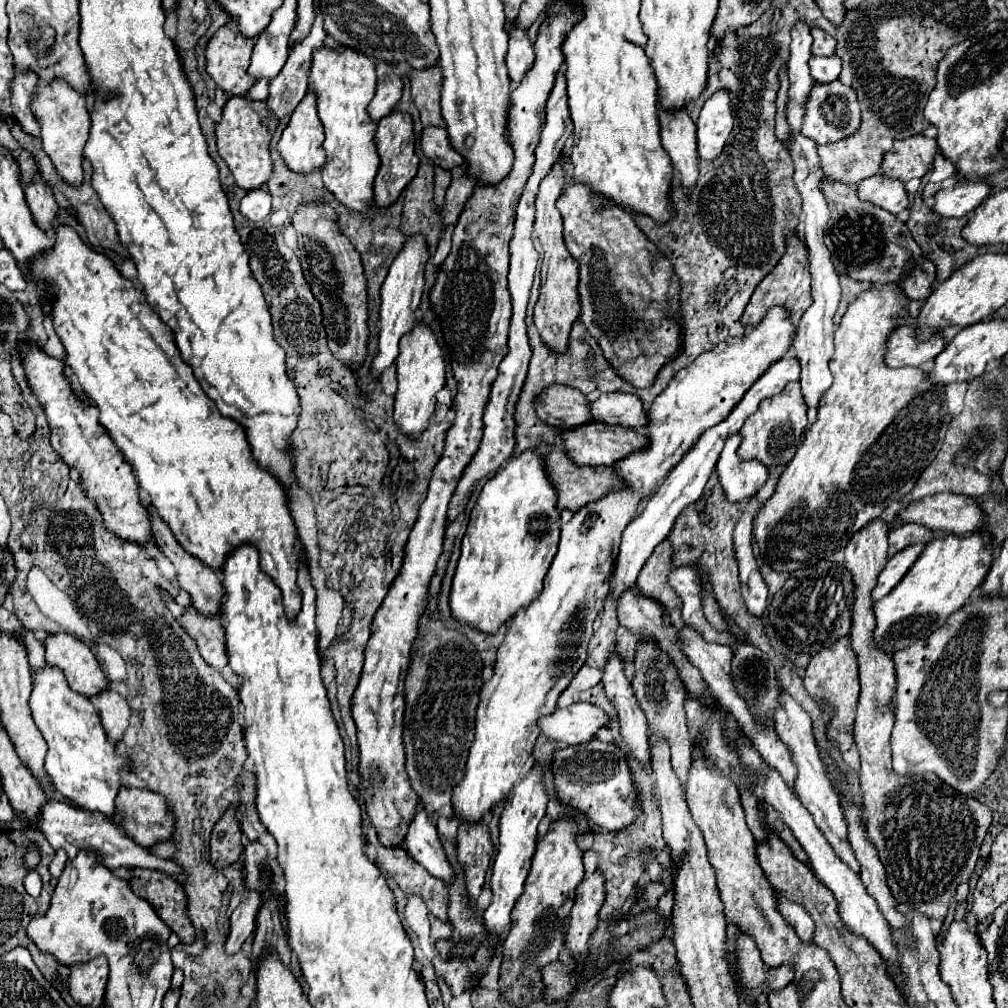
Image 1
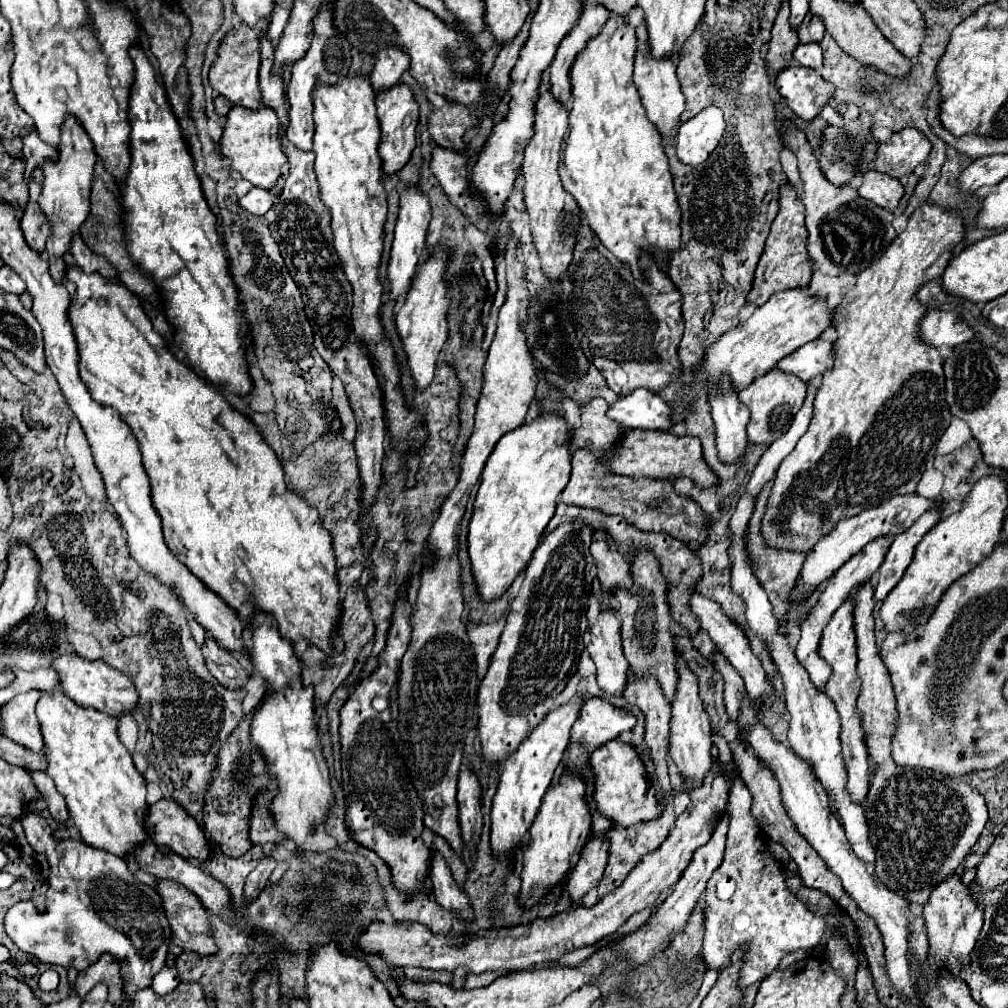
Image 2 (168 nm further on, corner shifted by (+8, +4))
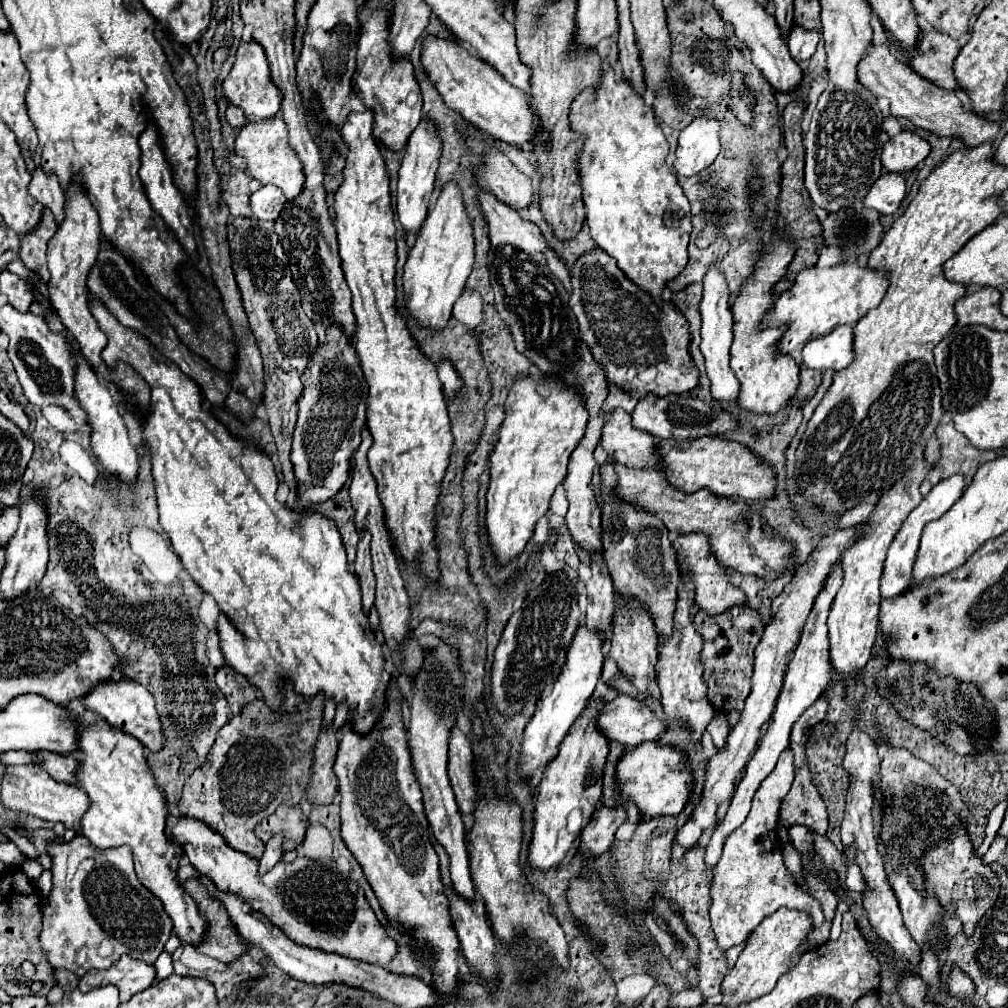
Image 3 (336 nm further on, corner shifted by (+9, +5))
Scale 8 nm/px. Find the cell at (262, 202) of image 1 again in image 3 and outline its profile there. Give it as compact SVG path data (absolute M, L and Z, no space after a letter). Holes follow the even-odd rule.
M263 186L251 194L251 210L259 220L277 220L287 198L277 186Z

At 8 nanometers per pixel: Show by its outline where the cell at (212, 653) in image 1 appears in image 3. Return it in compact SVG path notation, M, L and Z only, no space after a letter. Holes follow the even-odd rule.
M231 666L219 668L215 682L217 682L219 690L223 692L223 696L227 698L229 706L233 706L233 708L243 708L245 704L255 700L255 690L247 682L247 678L243 674L235 674L235 670Z

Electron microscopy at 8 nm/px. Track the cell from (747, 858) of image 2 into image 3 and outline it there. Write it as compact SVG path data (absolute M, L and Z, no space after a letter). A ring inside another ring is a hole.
M787 748L781 754L775 770L755 792L747 820L725 842L723 856L715 866L715 878L711 886L711 922L721 950L745 942L745 938L761 924L761 920L781 906L811 914L813 928L819 928L825 920L819 902L797 886L793 874L783 864L781 844L775 832L779 822L779 808L793 784L793 778L793 752Z

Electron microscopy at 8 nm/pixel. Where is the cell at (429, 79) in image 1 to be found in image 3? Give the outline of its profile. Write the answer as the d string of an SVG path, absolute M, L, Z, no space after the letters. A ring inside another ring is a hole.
M491 148L485 154L485 166L481 168L487 176L487 190L503 204L515 208L517 212L529 208L533 202L531 180L521 174L505 154Z

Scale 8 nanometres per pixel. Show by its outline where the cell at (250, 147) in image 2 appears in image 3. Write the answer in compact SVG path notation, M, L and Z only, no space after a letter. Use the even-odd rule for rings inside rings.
M273 116L271 120L263 120L263 124L247 124L239 130L235 152L243 156L249 164L249 172L253 178L257 178L261 184L275 184L283 190L287 200L295 200L303 192L305 174L303 164L297 158L295 150L289 146L289 132L287 124L281 116Z

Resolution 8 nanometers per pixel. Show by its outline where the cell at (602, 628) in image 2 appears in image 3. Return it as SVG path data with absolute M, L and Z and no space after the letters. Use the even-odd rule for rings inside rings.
M591 554L591 578L585 584L587 590L587 628L599 630L607 636L613 620L613 596L615 588L611 582L611 574L607 572L605 560L601 554Z

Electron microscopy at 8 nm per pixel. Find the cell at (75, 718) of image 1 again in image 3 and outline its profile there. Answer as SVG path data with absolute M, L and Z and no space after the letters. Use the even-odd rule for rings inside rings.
M85 712L79 722L79 752L85 756L81 770L77 774L79 788L83 788L91 800L91 808L81 820L83 836L95 848L117 848L131 846L137 878L153 892L155 898L163 902L173 928L183 946L195 946L203 940L207 932L207 922L199 914L197 902L187 894L177 880L179 862L183 858L183 848L167 838L167 802L163 790L157 786L155 778L147 766L145 752L141 754L139 740L115 732L103 718L93 712Z

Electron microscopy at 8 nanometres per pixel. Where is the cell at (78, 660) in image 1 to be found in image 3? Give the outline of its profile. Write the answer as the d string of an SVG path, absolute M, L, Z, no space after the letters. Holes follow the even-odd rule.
M123 678L123 680L111 682L111 684L99 684L99 688L95 688L95 692L87 694L81 700L81 704L87 710L91 710L91 712L99 714L101 718L105 718L111 726L121 728L125 734L137 738L149 752L159 752L167 744L165 736L161 734L161 720L159 720L159 714L155 710L153 694L145 686L141 686L133 680Z

